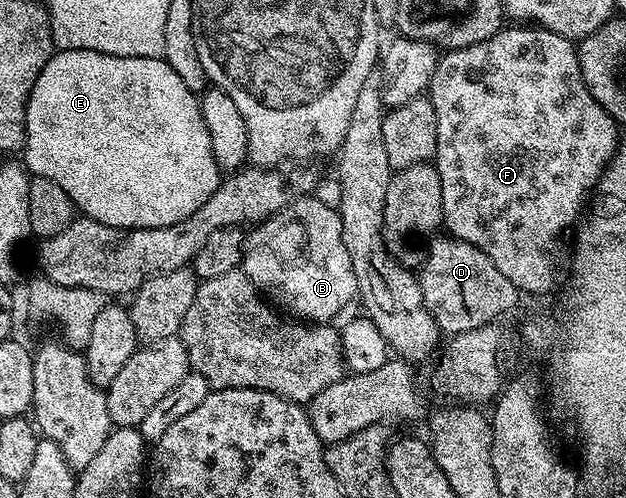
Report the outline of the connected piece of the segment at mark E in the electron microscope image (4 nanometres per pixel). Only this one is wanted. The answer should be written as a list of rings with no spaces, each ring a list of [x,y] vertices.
[[[63,47],[52,53],[41,75],[37,75],[37,83],[33,83],[33,91],[27,104],[27,144],[21,150],[21,157],[34,176],[56,181],[82,216],[122,229],[169,227],[169,223],[181,223],[181,219],[189,219],[189,215],[193,215],[193,211],[197,211],[197,207],[201,207],[201,203],[205,203],[205,199],[209,199],[209,195],[217,191],[221,180],[221,170],[217,159],[213,157],[213,143],[209,143],[209,130],[205,128],[199,102],[197,94],[189,91],[185,83],[181,83],[177,71],[173,71],[173,67],[169,67],[169,63],[162,57],[122,57],[105,55],[102,51],[92,49]]]

